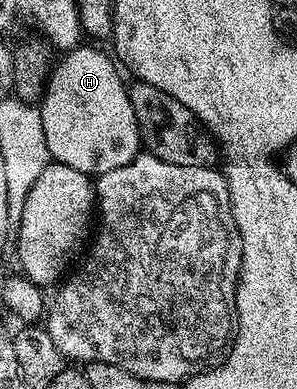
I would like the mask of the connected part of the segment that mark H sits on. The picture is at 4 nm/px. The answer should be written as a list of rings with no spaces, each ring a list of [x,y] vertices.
[[[78,46],[66,51],[61,61],[56,61],[49,74],[49,85],[39,101],[43,118],[43,138],[47,138],[47,150],[52,163],[69,166],[82,176],[96,178],[107,174],[107,170],[119,170],[119,166],[127,166],[142,151],[141,131],[135,122],[135,110],[131,110],[129,89],[126,81],[121,81],[113,60],[105,52],[97,48]]]

